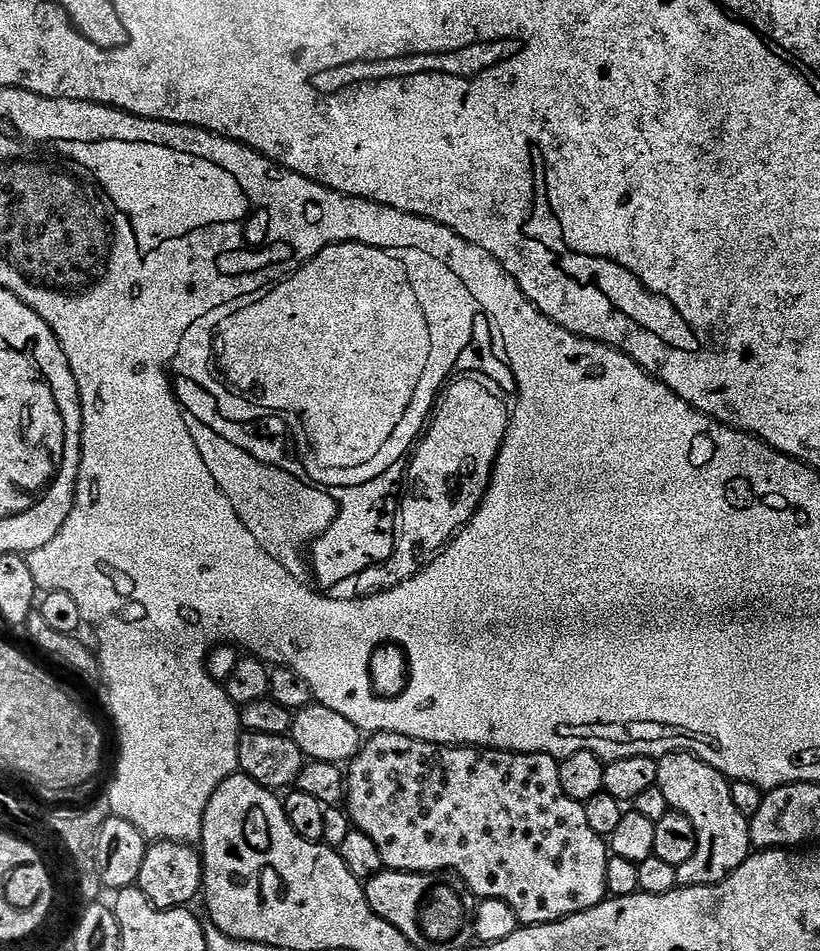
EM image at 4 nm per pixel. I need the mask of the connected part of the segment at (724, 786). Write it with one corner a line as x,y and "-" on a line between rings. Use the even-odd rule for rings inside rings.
668,752
656,760
656,765
656,787
662,790
669,809
686,814
686,818
694,822
696,831
694,856
690,862
682,862
682,866
676,869
678,885
693,888
703,884
717,884
727,876
732,876
754,849
749,817
734,806
734,798
730,798
728,777
691,752

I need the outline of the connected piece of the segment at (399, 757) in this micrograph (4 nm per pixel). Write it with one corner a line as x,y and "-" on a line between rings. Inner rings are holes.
378,732
369,735
363,741
358,755
353,756
346,768
348,795
346,811
349,820
359,831
365,832
378,846
378,854
382,854
385,869
394,872
430,872
444,874
444,871
457,872
464,879
463,887
486,900
501,900
514,910
517,921
521,925
553,924
556,920
564,920
579,912
598,906
608,896
606,886
606,866
610,855
609,845
605,837
594,834
586,822
586,810
583,803
570,798
562,790
560,781
560,760
555,756
538,754
537,752
497,752
471,746
445,746
443,744
427,744
402,734

